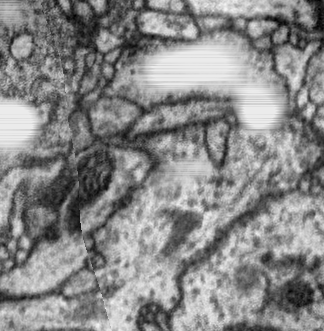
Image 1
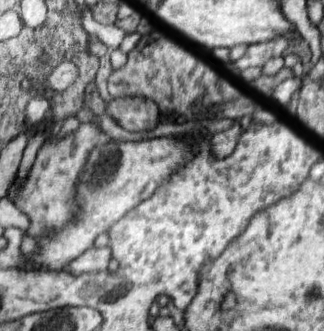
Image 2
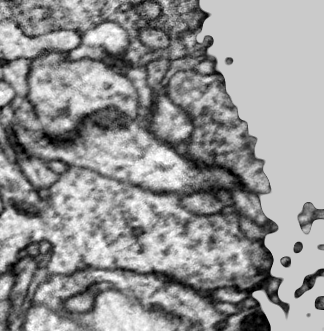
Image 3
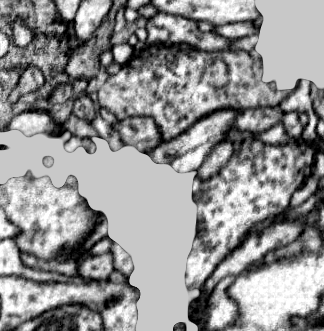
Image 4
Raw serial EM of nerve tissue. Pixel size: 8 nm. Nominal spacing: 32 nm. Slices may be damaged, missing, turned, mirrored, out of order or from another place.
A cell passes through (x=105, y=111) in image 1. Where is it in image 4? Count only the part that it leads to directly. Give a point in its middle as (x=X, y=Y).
(x=140, y=135)

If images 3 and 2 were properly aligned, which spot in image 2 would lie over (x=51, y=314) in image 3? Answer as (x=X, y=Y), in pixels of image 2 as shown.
(x=220, y=330)

